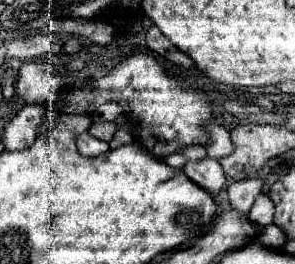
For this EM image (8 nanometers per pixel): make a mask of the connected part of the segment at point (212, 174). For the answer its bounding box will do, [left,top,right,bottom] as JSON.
[182,157,226,193]

